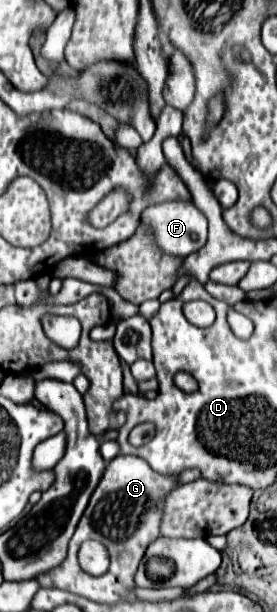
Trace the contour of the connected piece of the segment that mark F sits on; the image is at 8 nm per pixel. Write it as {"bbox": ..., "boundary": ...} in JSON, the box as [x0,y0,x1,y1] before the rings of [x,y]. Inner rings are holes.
{"bbox":[142,202,208,256],"boundary":[[[164,202],[150,206],[142,212],[142,220],[154,230],[160,250],[174,256],[188,256],[200,250],[208,238],[208,220],[192,202]]]}

